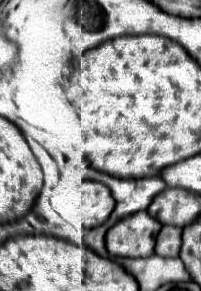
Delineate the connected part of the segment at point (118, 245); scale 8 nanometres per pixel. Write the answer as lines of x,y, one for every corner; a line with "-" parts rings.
147,211
129,215
107,231
107,251
113,257
149,257
153,255
155,237
161,227

